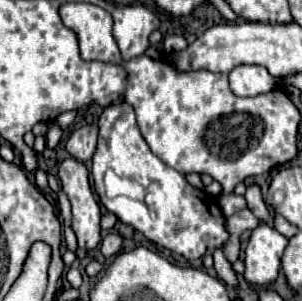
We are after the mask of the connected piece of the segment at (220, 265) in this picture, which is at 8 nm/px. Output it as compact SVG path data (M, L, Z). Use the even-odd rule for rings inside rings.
M220 249L214 251L214 269L216 269L218 277L220 277L224 283L228 283L228 285L238 285L236 273L234 273L232 265L226 261L226 257L224 257L224 253L222 253Z

